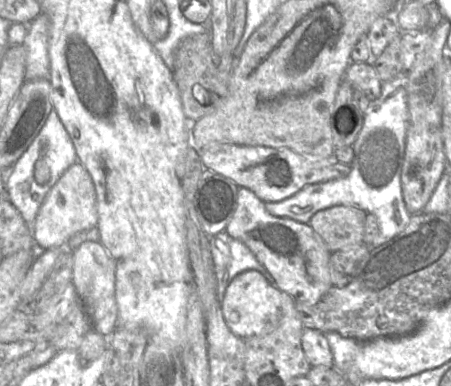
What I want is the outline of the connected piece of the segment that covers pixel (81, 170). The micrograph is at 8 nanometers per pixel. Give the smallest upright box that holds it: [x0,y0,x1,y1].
[31,160,97,250]

